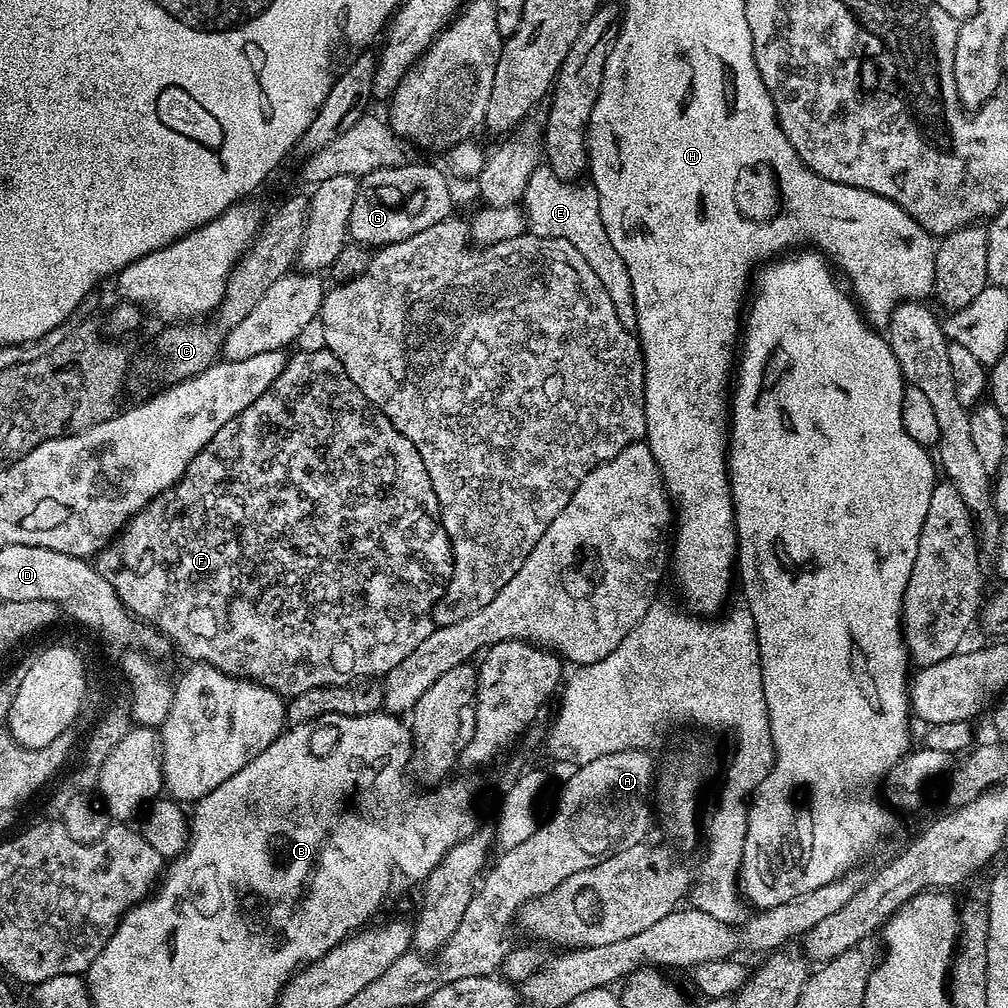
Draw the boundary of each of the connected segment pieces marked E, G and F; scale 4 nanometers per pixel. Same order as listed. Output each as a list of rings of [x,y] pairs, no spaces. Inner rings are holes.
[[[547,166],[538,167],[531,175],[522,199],[525,219],[529,231],[535,236],[560,237],[570,242],[582,258],[586,259],[610,294],[619,321],[629,330],[635,329],[637,308],[634,306],[633,286],[626,264],[618,250],[607,237],[602,225],[601,208],[595,187],[588,182],[573,182],[560,179]]]
[[[402,162],[396,168],[379,168],[359,177],[358,198],[354,198],[354,210],[350,210],[348,223],[349,237],[355,243],[379,250],[387,244],[397,244],[406,238],[414,238],[414,234],[422,234],[422,230],[430,230],[430,226],[438,226],[438,222],[447,220],[453,215],[449,177],[443,171],[440,173],[432,164],[416,163]]]
[[[317,346],[313,352],[296,352],[293,356],[289,355],[282,374],[278,374],[278,378],[274,378],[270,390],[266,390],[266,394],[262,394],[262,398],[250,402],[250,406],[246,406],[246,410],[242,410],[242,414],[238,414],[233,420],[226,422],[226,426],[222,426],[222,430],[218,430],[218,434],[214,434],[214,438],[210,438],[207,446],[197,454],[194,462],[190,462],[190,466],[186,466],[186,474],[182,474],[180,481],[174,487],[158,494],[158,498],[151,500],[141,512],[134,514],[128,525],[121,530],[120,535],[115,540],[111,540],[106,548],[96,553],[94,565],[98,574],[110,582],[110,586],[114,588],[114,594],[118,596],[128,611],[141,621],[147,622],[163,632],[175,644],[175,647],[177,644],[189,656],[189,661],[209,664],[231,676],[242,676],[245,680],[252,680],[255,684],[266,686],[279,696],[291,698],[298,694],[306,694],[306,690],[314,690],[322,686],[338,686],[358,680],[383,677],[390,670],[394,670],[394,666],[398,666],[402,662],[402,658],[406,658],[406,654],[414,654],[414,650],[418,650],[418,645],[425,638],[430,638],[434,627],[432,612],[442,598],[444,589],[452,580],[452,543],[440,521],[438,498],[434,494],[430,474],[426,474],[426,462],[422,462],[422,454],[418,454],[414,442],[410,442],[410,438],[406,438],[406,434],[398,431],[390,422],[390,418],[386,418],[386,414],[379,412],[366,398],[366,394],[362,394],[362,390],[358,390],[358,386],[354,386],[354,382],[350,382],[342,362],[338,362],[338,358],[334,358],[332,352],[323,346]]]

